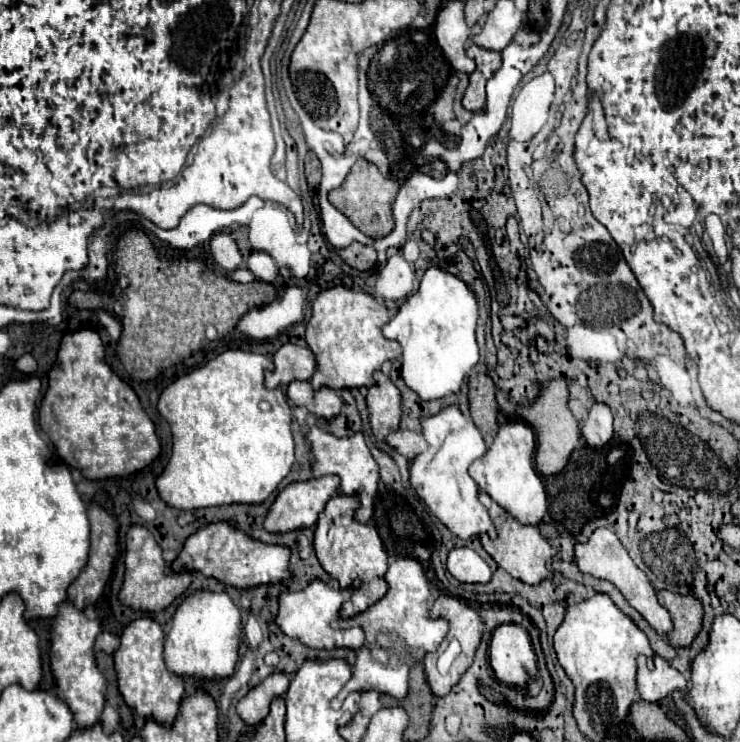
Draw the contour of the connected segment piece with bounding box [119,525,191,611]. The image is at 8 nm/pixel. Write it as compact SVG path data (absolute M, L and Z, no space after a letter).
M133 525L127 531L127 553L125 553L125 581L119 593L119 601L125 607L139 611L161 611L171 605L191 583L191 573L167 573L161 547L143 525Z

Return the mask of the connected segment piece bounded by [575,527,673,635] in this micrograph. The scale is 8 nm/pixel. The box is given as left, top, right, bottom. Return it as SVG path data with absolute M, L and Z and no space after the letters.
M599 527L593 531L593 535L585 541L585 543L577 543L575 545L575 561L579 565L579 569L583 573L595 575L599 579L607 579L611 581L615 587L619 587L619 591L627 597L627 601L649 621L649 625L659 633L665 635L667 631L671 631L673 623L669 617L669 611L665 607L659 605L657 597L655 597L655 589L649 583L647 575L633 563L633 559L629 557L629 553L625 551L625 547L621 545L621 541L617 539L617 535L611 529Z

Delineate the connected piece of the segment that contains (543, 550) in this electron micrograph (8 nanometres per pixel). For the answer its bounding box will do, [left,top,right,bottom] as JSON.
[479,493,555,585]

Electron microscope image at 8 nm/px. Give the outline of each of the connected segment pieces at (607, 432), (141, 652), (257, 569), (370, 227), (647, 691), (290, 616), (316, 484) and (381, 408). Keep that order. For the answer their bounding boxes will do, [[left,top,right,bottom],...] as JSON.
[[581,403,613,447],[113,617,183,725],[171,521,291,589],[329,159,397,239],[637,655,685,701],[277,581,365,649],[265,475,341,533],[367,371,401,441]]

